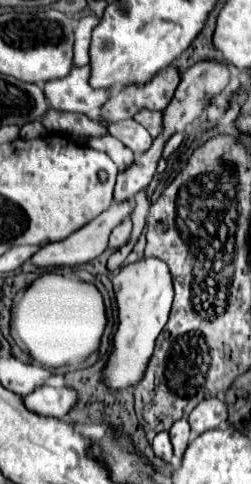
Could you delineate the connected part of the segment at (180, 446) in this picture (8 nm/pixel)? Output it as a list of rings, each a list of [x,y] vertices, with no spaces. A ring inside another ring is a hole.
[[[183,418],[183,420],[177,420],[177,422],[173,424],[173,428],[169,430],[169,434],[171,434],[173,452],[175,452],[175,456],[173,456],[173,460],[171,460],[171,464],[177,468],[177,466],[181,464],[183,452],[185,452],[185,450],[187,450],[187,446],[189,446],[189,440],[191,440],[191,430],[189,430],[187,420],[185,420],[185,418]]]

